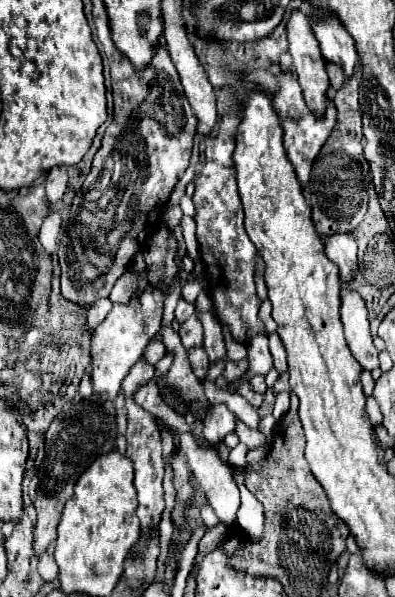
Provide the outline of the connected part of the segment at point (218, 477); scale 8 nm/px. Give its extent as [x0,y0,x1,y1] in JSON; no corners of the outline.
[176,433,240,527]

